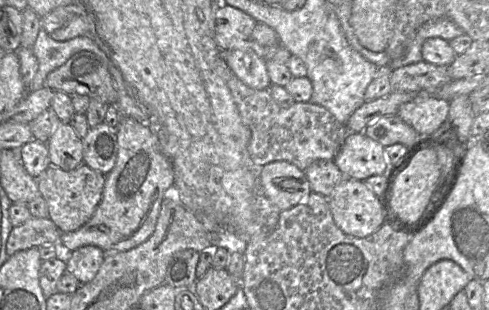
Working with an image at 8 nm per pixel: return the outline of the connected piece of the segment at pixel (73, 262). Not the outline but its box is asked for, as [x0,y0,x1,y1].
[66,246,106,284]

